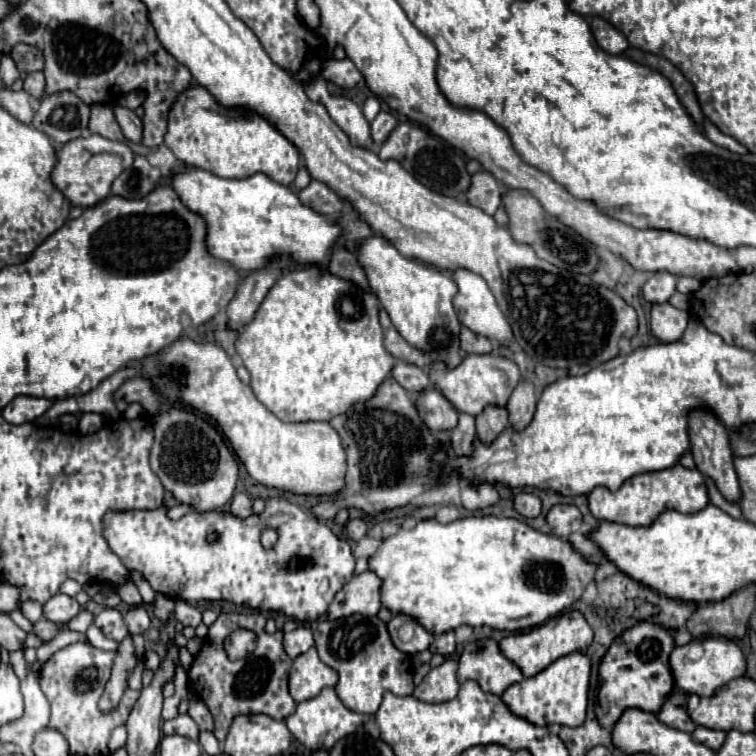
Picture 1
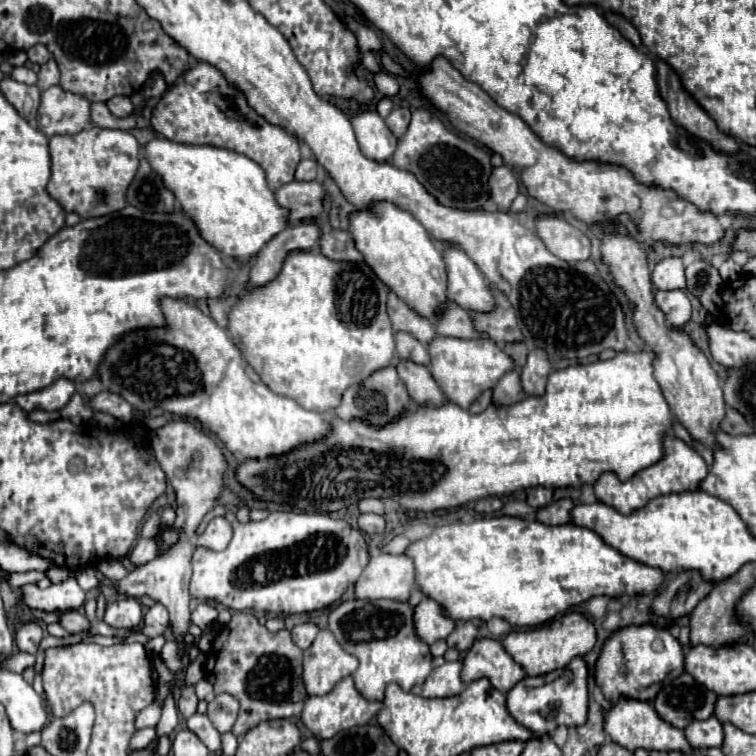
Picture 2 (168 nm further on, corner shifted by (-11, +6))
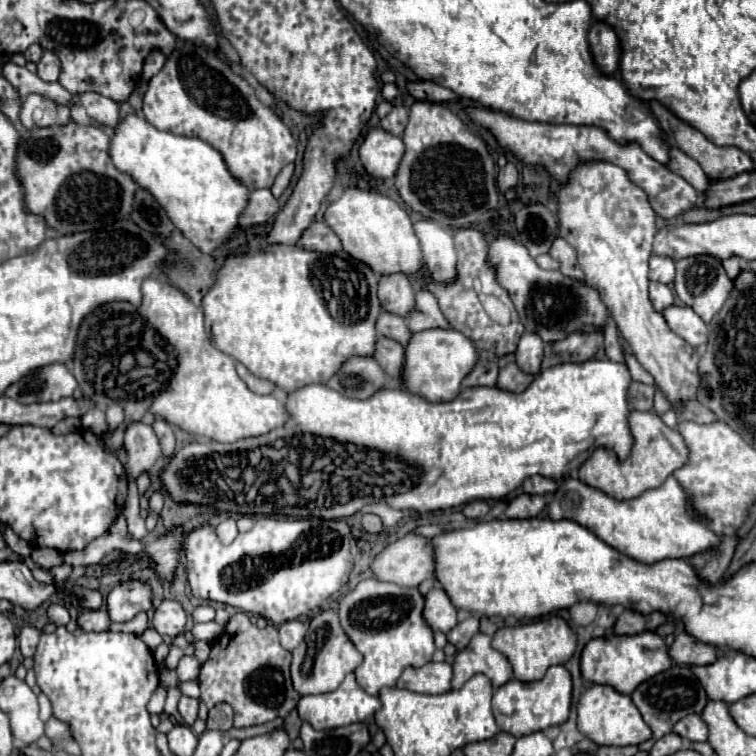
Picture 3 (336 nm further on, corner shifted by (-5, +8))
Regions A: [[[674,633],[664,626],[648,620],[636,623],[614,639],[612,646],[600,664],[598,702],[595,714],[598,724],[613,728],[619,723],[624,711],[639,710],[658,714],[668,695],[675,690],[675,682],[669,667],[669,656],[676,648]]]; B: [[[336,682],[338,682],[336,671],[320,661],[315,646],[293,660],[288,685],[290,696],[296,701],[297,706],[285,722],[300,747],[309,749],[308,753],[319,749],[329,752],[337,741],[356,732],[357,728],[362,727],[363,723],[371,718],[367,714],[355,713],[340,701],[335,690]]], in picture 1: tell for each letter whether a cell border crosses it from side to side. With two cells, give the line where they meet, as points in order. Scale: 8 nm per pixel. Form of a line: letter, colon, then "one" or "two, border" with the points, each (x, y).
A: one
B: two, border (334, 687), (326, 686), (311, 698), (297, 703)

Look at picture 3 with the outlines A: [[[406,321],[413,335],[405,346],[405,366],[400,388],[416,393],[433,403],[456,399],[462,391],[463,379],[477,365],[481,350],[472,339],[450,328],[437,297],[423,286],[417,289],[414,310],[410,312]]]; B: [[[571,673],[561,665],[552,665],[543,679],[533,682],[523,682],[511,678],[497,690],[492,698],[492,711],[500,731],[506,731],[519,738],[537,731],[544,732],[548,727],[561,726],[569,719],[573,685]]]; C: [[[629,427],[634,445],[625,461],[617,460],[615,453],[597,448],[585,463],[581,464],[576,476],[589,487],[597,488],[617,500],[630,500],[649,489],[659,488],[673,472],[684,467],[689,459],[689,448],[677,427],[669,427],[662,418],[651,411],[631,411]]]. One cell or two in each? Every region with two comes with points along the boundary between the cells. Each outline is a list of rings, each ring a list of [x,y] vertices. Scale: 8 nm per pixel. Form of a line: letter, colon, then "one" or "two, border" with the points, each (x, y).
A: two, border (449, 328), (427, 328), (413, 332)
B: one
C: one

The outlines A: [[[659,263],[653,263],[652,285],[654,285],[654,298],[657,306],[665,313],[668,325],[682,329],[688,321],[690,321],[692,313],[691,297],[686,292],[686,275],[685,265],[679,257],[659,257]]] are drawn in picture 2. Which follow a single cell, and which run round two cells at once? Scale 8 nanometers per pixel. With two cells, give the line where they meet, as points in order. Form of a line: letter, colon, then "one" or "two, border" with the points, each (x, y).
A: two, border (655, 290), (672, 288), (685, 290)

